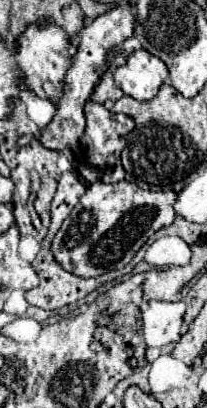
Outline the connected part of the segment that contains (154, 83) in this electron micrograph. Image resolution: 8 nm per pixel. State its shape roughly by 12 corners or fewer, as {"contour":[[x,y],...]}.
{"contour":[[145,49],[115,67],[117,87],[149,101],[167,81],[167,65]]}

